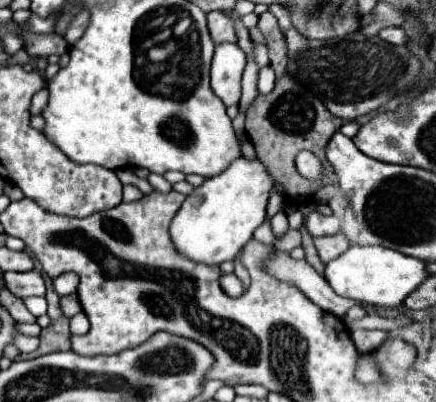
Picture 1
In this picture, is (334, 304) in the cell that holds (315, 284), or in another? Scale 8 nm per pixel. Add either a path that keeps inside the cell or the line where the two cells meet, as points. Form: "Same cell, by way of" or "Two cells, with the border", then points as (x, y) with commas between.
Same cell, by way of (318, 296), (333, 305)

